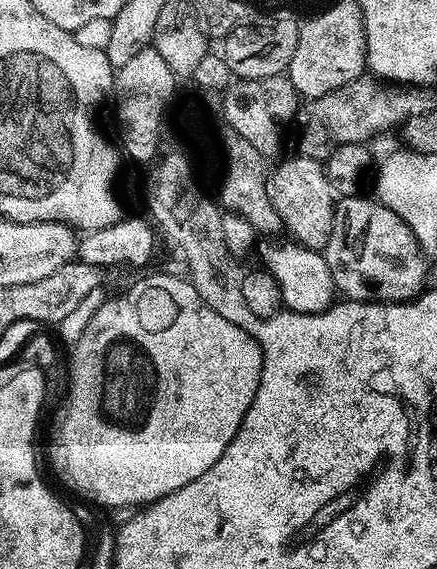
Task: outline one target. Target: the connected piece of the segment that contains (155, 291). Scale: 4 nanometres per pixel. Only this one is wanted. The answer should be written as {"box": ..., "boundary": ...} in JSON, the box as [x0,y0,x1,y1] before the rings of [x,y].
{"box":[50,276,262,508],"boundary":[[[146,276],[138,280],[127,292],[119,296],[111,295],[92,314],[88,326],[72,345],[70,356],[70,389],[66,392],[66,401],[58,408],[54,416],[54,425],[50,428],[50,464],[54,472],[70,488],[75,488],[86,500],[95,500],[106,508],[126,508],[129,504],[145,506],[172,494],[172,490],[180,490],[180,486],[188,486],[188,482],[196,482],[208,466],[228,450],[228,442],[236,438],[236,430],[240,430],[240,422],[244,422],[244,414],[248,414],[248,406],[252,406],[252,398],[256,398],[256,390],[260,386],[262,373],[262,348],[254,337],[249,336],[240,326],[228,322],[228,318],[220,318],[216,310],[212,310],[196,294],[189,279],[178,276]]]}

